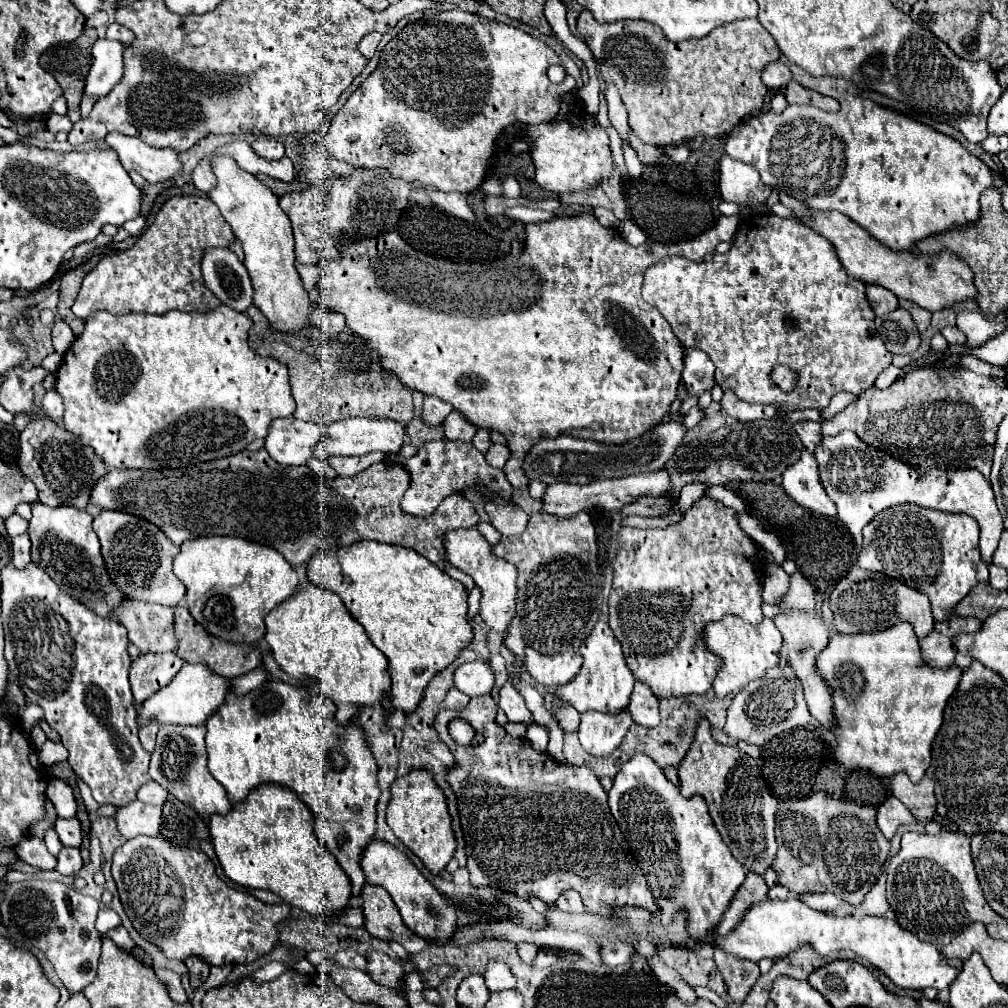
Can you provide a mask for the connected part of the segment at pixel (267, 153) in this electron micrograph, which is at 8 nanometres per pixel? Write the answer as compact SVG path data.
M256 140L252 142L252 150L268 160L280 160L284 156L284 146L276 140Z

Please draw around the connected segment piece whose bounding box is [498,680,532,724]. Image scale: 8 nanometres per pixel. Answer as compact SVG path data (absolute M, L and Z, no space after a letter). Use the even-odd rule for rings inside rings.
M508 680L502 688L500 688L500 700L498 706L506 712L508 720L524 720L524 724L532 724L532 712L526 708L522 694L514 688L512 680Z

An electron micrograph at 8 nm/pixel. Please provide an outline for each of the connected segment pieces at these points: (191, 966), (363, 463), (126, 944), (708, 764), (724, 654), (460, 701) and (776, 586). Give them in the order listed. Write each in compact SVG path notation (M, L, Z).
M196 956L186 958L184 964L186 964L188 972L190 972L190 986L192 986L192 990L198 990L198 986L206 982L208 972L210 972L210 966L204 964L204 960L200 960L200 958L196 958Z
M370 452L366 456L360 456L360 458L340 458L340 456L334 456L332 460L328 460L328 464L336 470L336 474L340 476L354 476L362 470L366 470L370 464L374 462L382 462L386 456L382 452Z
M124 926L112 928L110 932L106 932L106 936L108 936L110 940L114 940L116 946L120 946L120 948L124 948L124 950L128 950L128 952L134 948L134 942L132 942L132 938L128 936L128 932L126 932Z
M700 724L700 728L696 730L696 740L678 768L678 776L680 776L680 792L686 798L702 796L706 800L710 816L722 840L732 850L732 856L738 862L742 862L746 870L764 876L764 872L776 860L778 846L772 828L774 796L768 792L758 762L742 754L736 746L730 748L718 744L710 734L708 724Z
M724 616L722 620L708 622L704 626L704 644L712 654L722 658L722 666L716 674L712 690L716 696L726 696L744 688L750 680L764 676L768 668L778 664L782 634L770 618L764 618L760 624L748 624L738 616Z
M450 688L442 704L444 704L444 708L452 708L452 710L460 710L460 708L464 708L464 704L468 704L468 700L470 700L468 696L464 696L462 692L458 692L456 688Z
M778 564L768 566L764 574L766 574L766 582L764 582L762 598L764 598L768 604L776 604L778 598L782 598L784 590L788 588L788 574L786 574Z

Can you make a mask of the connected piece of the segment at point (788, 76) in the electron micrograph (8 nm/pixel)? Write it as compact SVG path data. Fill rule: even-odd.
M772 62L770 66L766 66L764 74L762 74L762 80L768 88L772 90L782 90L786 88L786 84L792 80L792 72L786 64L782 62Z

